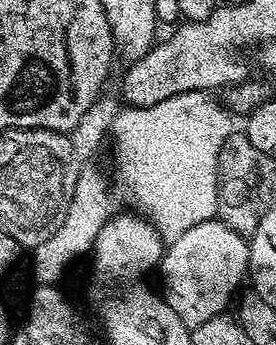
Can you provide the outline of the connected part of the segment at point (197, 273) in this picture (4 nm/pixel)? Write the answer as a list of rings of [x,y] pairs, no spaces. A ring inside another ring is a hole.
[[[212,219],[205,223],[197,223],[197,227],[189,227],[185,235],[181,235],[176,241],[166,246],[161,262],[163,269],[163,289],[161,296],[164,301],[177,311],[177,319],[185,323],[187,328],[196,329],[201,323],[209,323],[209,319],[220,316],[223,309],[236,296],[235,288],[245,281],[245,274],[249,269],[249,241],[246,236],[233,231],[225,222]]]

